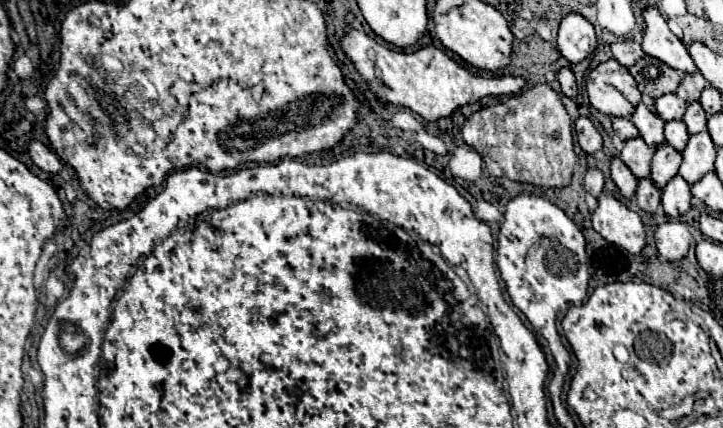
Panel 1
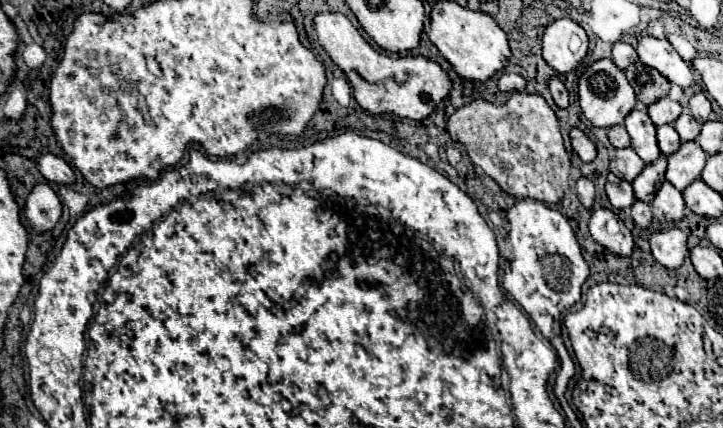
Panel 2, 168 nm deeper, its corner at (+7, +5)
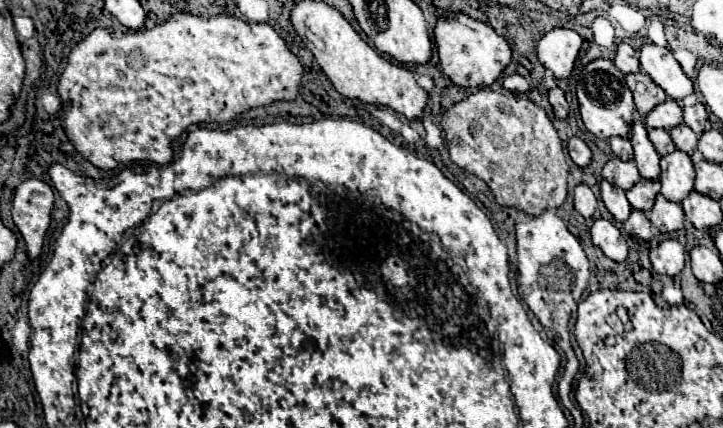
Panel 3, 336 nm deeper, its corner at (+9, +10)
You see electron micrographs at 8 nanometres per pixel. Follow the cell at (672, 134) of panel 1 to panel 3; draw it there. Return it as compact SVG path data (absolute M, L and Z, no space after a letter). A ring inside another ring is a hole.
M648 129L648 137L650 137L654 149L658 151L658 155L668 155L676 149L668 131L664 131L664 129Z

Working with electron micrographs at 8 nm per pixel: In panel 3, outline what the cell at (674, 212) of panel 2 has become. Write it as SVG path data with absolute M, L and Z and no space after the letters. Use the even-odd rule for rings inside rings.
M662 195L656 197L654 209L648 213L650 223L660 231L660 233L672 233L684 227L684 211L678 203L672 203L664 199Z

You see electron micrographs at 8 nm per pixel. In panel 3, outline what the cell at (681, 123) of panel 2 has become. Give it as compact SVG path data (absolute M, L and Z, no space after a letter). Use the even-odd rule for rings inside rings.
M680 123L678 127L674 127L674 129L670 131L670 137L672 137L676 149L688 153L690 157L694 155L694 149L696 149L696 143L698 143L698 135L692 133L692 129L690 129L688 125Z

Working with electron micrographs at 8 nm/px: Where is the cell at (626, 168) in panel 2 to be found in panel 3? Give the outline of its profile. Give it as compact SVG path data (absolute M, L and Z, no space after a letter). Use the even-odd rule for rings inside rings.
M612 157L612 159L604 165L602 177L604 177L608 183L612 183L612 185L624 189L624 191L632 189L632 185L636 185L636 181L642 179L634 161L622 161L622 159L618 159L618 157Z

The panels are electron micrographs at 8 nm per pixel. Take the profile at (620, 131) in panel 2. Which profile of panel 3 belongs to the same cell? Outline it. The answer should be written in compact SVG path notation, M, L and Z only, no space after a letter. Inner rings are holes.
M612 137L612 139L610 139L610 147L612 147L614 155L620 157L622 161L630 161L630 159L634 157L634 151L632 151L630 141L624 139L624 137Z

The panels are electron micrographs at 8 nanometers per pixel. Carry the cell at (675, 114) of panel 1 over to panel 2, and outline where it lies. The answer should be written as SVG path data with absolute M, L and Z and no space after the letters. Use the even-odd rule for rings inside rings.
M666 96L666 98L660 98L658 102L654 102L654 106L648 106L648 114L656 126L672 124L682 114L682 106Z

